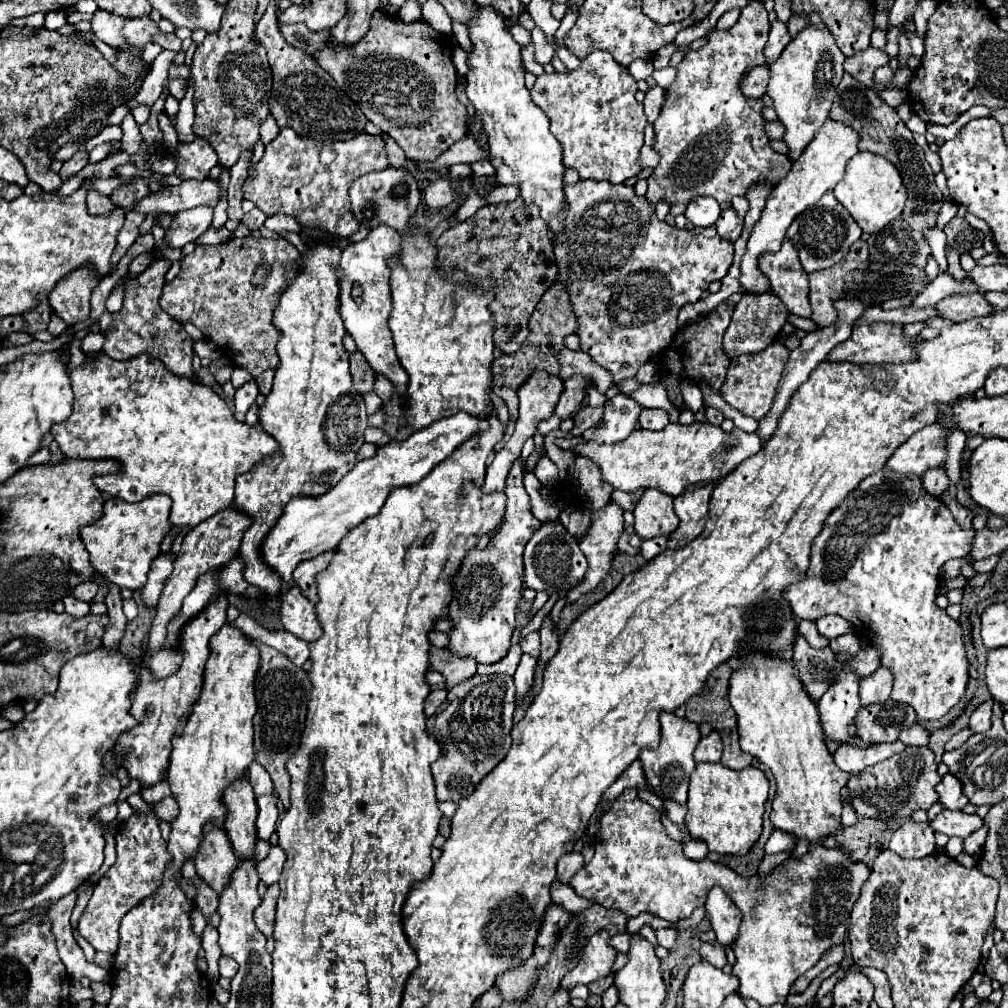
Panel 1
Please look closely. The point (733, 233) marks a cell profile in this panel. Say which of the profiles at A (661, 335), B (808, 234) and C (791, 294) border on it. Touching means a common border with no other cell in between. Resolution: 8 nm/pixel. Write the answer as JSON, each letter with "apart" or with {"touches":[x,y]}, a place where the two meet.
{"A":{"touches":[721,236]},"B":"apart","C":"apart"}

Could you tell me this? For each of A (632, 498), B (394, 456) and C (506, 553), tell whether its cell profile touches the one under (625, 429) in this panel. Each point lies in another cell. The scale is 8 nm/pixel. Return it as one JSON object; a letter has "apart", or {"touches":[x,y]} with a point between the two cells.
{"A":"apart","B":"apart","C":"apart"}

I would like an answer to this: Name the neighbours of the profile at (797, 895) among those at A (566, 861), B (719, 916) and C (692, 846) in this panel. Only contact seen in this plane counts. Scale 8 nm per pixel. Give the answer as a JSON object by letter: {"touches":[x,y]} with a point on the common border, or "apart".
{"A":{"touches":[575,873]},"B":{"touches":[735,904]},"C":{"touches":[690,858]}}

